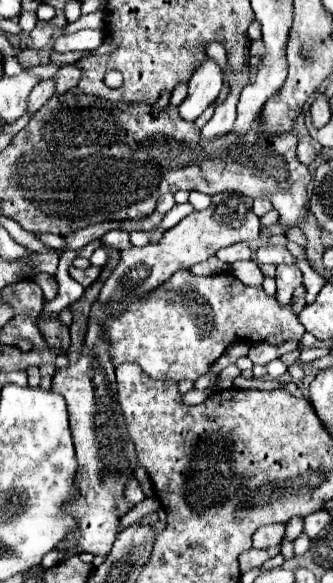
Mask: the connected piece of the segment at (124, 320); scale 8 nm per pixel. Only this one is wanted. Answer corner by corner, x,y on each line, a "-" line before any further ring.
188,270
176,272
166,284
150,292
148,296
136,300
126,312
122,312
118,318
112,318
106,322
106,338
110,340
110,356
114,366
122,362
134,362
138,364
148,376
156,380
198,380
202,374
208,372
210,364
214,364
226,346
232,342
244,342
250,340
252,334
258,334
262,340
266,340
270,334
280,332
286,340
300,340
306,332
304,326
300,326
298,316
292,312
290,306
280,308
276,298
270,298
262,288
250,288
242,284
229,273
214,274
214,276
192,276

